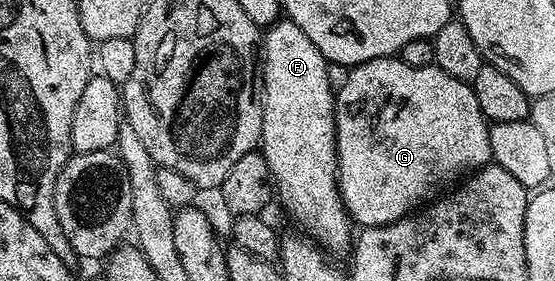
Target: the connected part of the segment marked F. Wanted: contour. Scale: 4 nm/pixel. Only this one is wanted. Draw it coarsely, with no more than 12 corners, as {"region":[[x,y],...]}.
{"region":[[291,19],[263,32],[259,146],[275,198],[350,243],[328,60]]}

